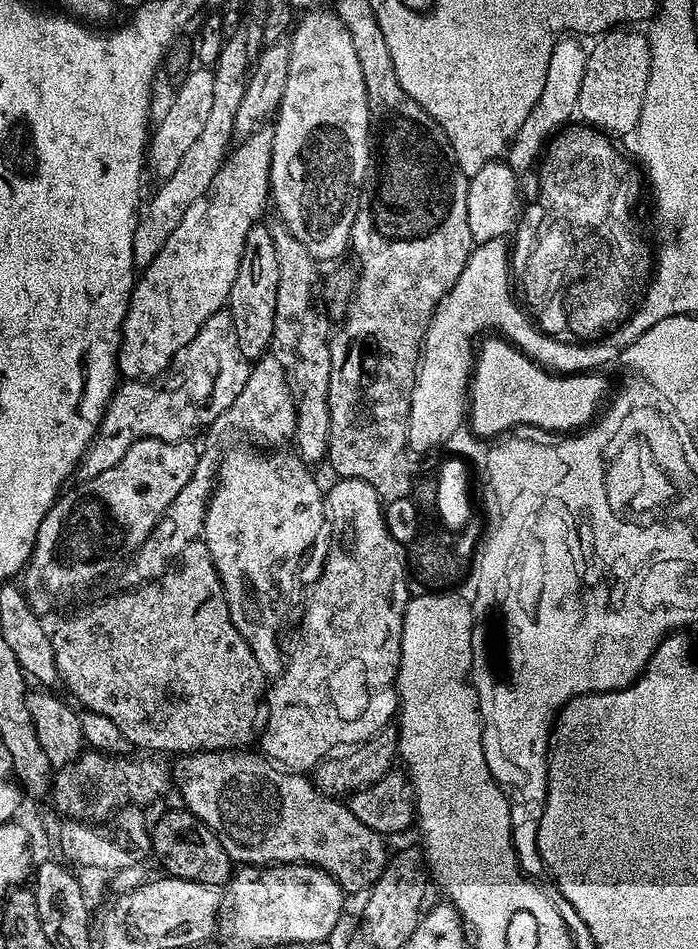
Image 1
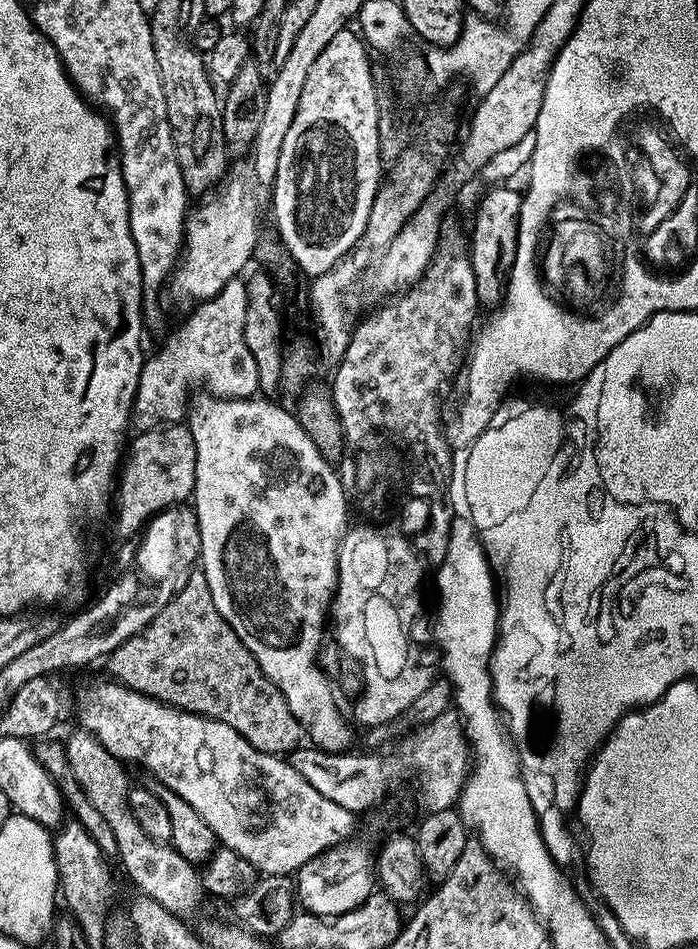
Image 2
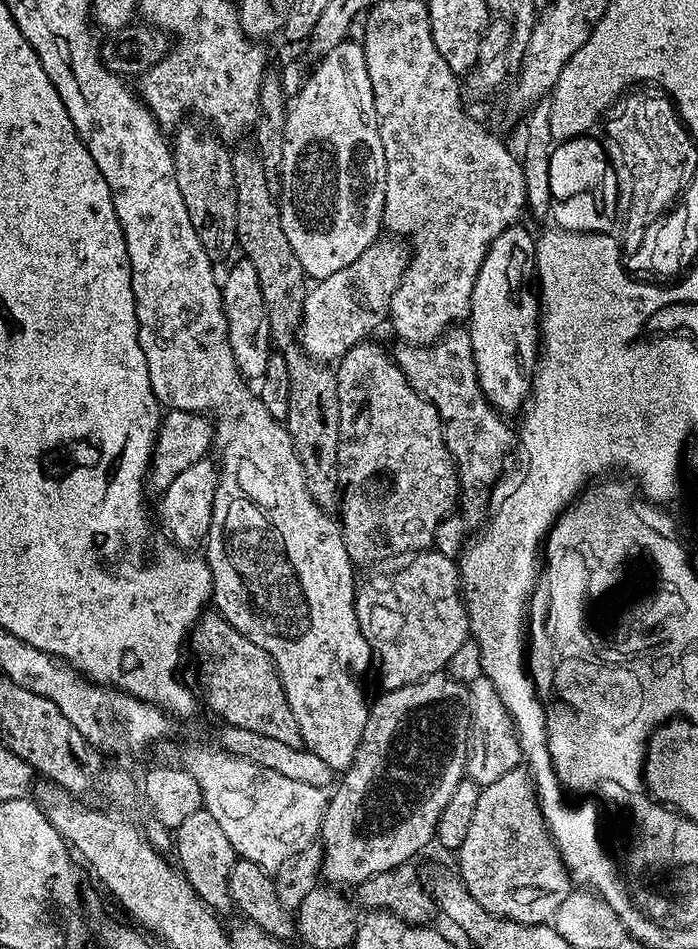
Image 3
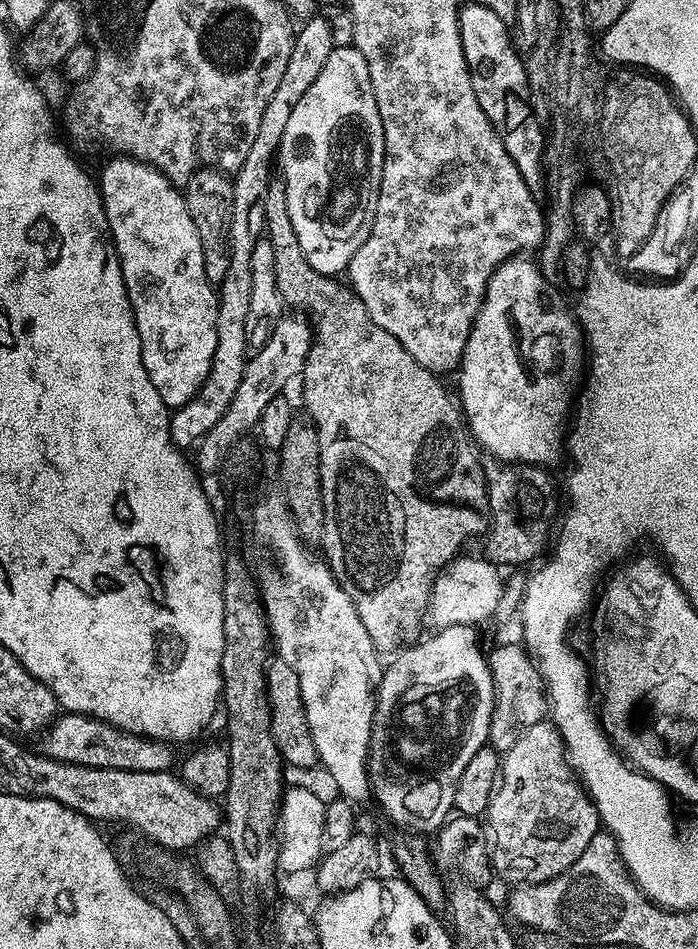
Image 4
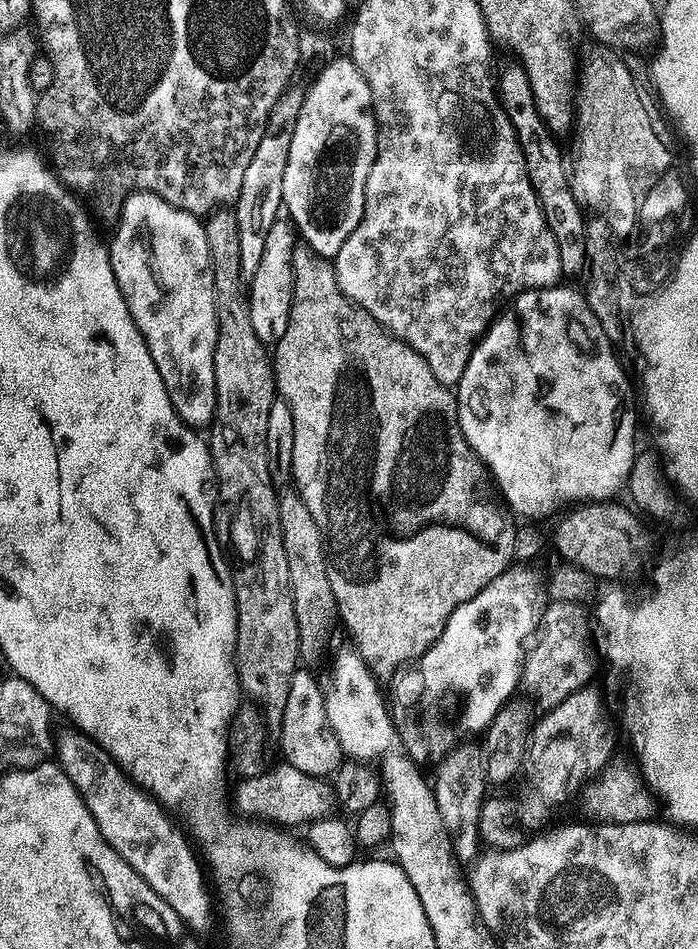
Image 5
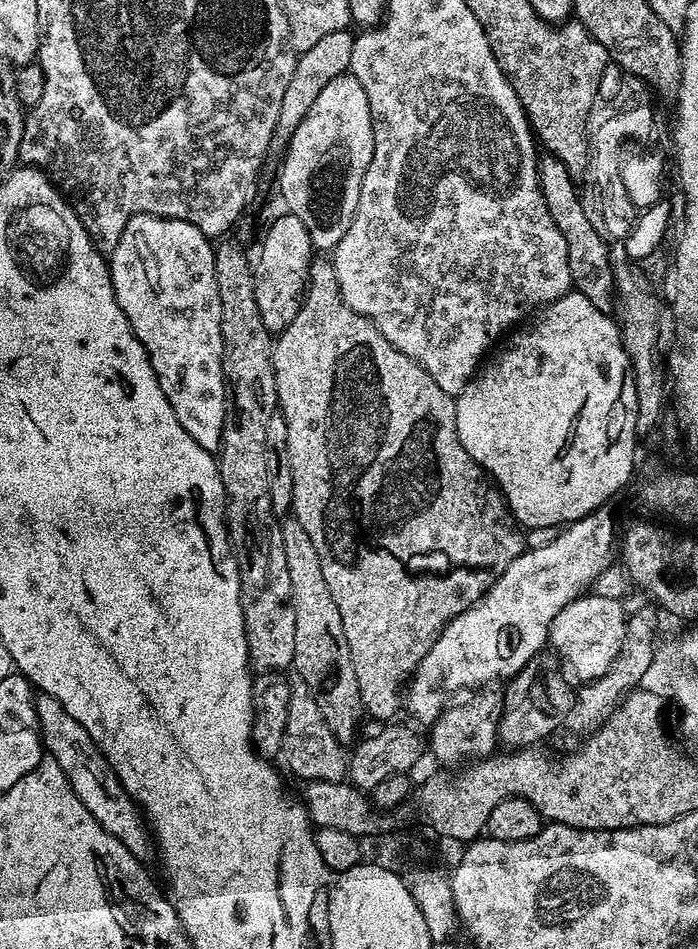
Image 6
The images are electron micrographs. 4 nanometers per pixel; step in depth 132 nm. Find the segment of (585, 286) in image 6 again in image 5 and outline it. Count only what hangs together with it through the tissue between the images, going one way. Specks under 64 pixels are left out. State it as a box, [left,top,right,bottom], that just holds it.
[494,62,586,277]

